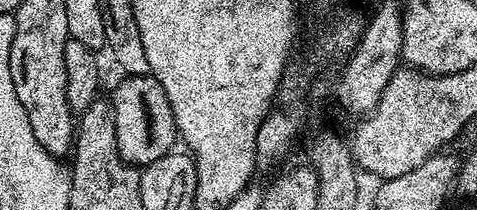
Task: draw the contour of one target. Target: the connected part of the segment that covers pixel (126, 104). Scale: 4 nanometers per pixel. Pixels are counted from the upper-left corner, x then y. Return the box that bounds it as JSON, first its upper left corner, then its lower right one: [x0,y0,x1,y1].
[110,74,177,166]

